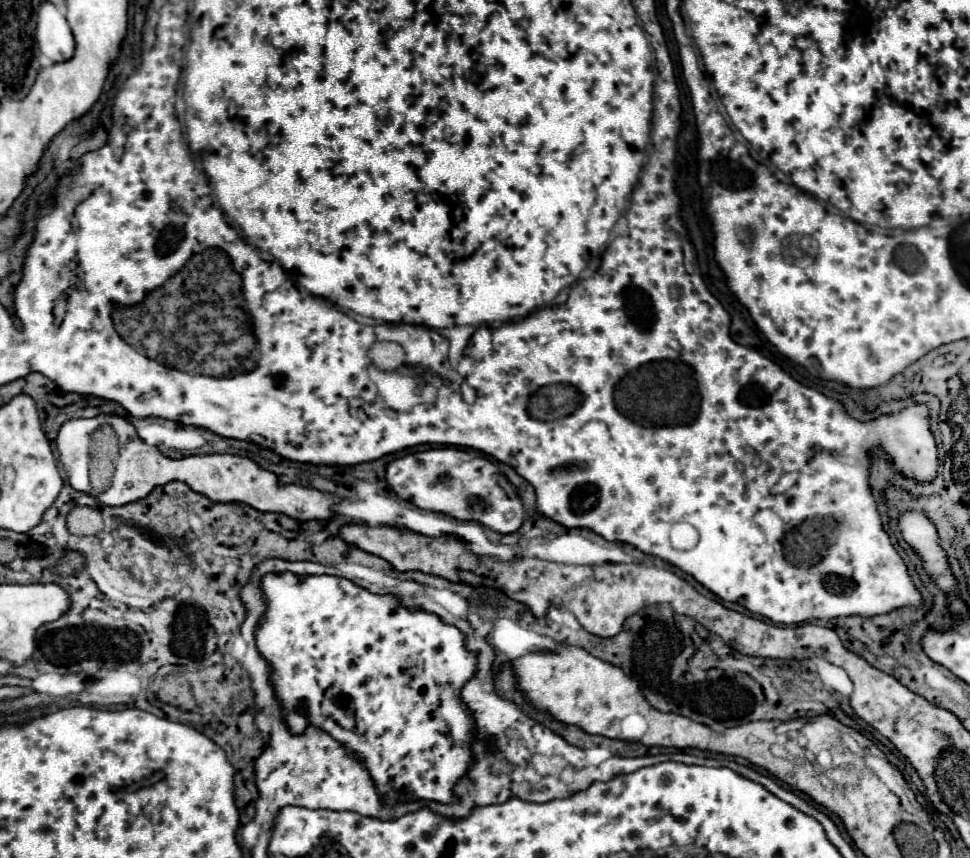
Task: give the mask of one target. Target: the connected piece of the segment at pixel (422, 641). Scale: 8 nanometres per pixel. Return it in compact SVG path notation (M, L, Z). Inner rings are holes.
M285 572L285 574L267 574L267 576L263 578L263 596L265 596L265 600L267 600L267 612L265 612L265 616L263 616L261 626L259 626L257 632L255 632L255 640L257 640L257 648L259 648L261 656L263 656L263 658L271 664L271 668L273 668L273 674L271 674L273 686L275 686L275 692L277 692L277 696L279 696L279 700L283 702L285 722L287 722L289 730L291 730L293 734L301 734L307 724L313 724L313 722L315 722L313 726L329 732L329 734L331 734L335 740L339 740L349 752L353 752L355 758L359 758L359 760L365 764L365 768L369 770L369 774L371 774L373 780L375 780L377 790L383 794L383 798L385 798L387 804L393 804L393 802L401 800L401 798L403 798L401 794L405 794L405 792L411 792L415 798L423 798L423 800L435 800L435 802L443 802L443 804L455 802L457 798L453 796L453 786L455 786L455 782L467 772L467 766L469 766L469 752L467 752L465 746L461 748L461 744L469 744L470 741L473 740L475 727L471 712L469 712L468 708L462 703L457 692L463 687L465 682L475 674L475 656L465 650L463 634L461 634L455 626L449 626L449 624L441 622L435 614L429 614L429 612L409 612L407 608L403 608L403 606L397 602L397 598L393 598L393 596L375 596L375 594L371 594L371 592L355 586L353 582L349 582L349 580L345 580L345 578L337 578L337 576L307 576L307 578L299 578L299 576L293 576L293 574L289 574L289 572ZM329 686L341 688L341 692L347 692L347 694L355 700L357 710L355 710L355 728L353 728L353 730L345 730L341 724L337 724L335 720L331 720L331 718L327 718L327 716L321 714L323 692L325 692ZM301 702L307 704L305 716L295 710Z

